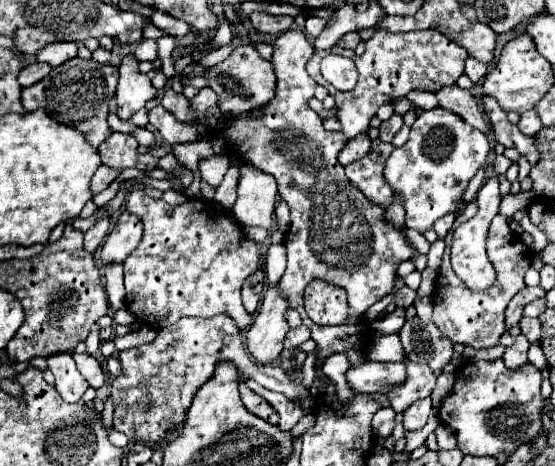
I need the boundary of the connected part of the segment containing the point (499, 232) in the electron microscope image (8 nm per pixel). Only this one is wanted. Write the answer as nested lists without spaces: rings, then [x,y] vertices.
[[[470,201],[464,205],[464,211],[460,211],[456,215],[456,221],[452,225],[452,229],[446,235],[446,255],[444,255],[444,263],[440,267],[436,285],[434,285],[434,323],[436,327],[448,337],[452,339],[452,343],[460,343],[464,347],[474,347],[474,349],[484,349],[484,347],[494,347],[498,345],[500,335],[506,331],[504,329],[504,311],[510,303],[510,299],[524,289],[524,273],[528,271],[530,263],[532,263],[532,251],[520,241],[520,237],[516,233],[512,233],[512,229],[508,227],[508,217],[504,215],[496,215],[490,223],[490,231],[488,231],[488,259],[496,269],[496,283],[494,287],[490,287],[488,291],[470,291],[452,271],[450,267],[450,241],[452,241],[452,231],[472,219],[478,211],[476,201]]]

